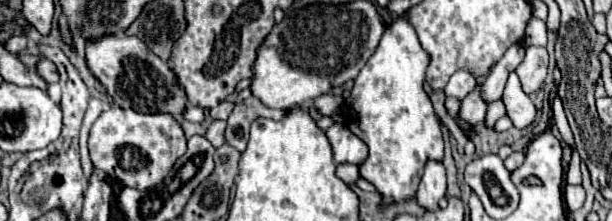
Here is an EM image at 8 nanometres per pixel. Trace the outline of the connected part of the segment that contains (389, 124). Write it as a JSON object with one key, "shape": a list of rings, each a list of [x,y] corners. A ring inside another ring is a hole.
{"shape":[[[399,16],[383,32],[375,54],[369,58],[365,68],[355,78],[355,86],[345,104],[347,106],[345,108],[347,126],[369,148],[367,160],[363,164],[359,164],[359,174],[361,174],[361,178],[365,178],[367,182],[371,182],[375,186],[383,204],[411,200],[417,192],[417,184],[419,184],[419,178],[423,176],[425,164],[429,160],[435,160],[435,162],[443,160],[443,136],[441,136],[439,120],[433,112],[429,96],[423,90],[427,64],[429,64],[429,56],[421,48],[415,28],[411,26],[411,22],[405,16]]]}

